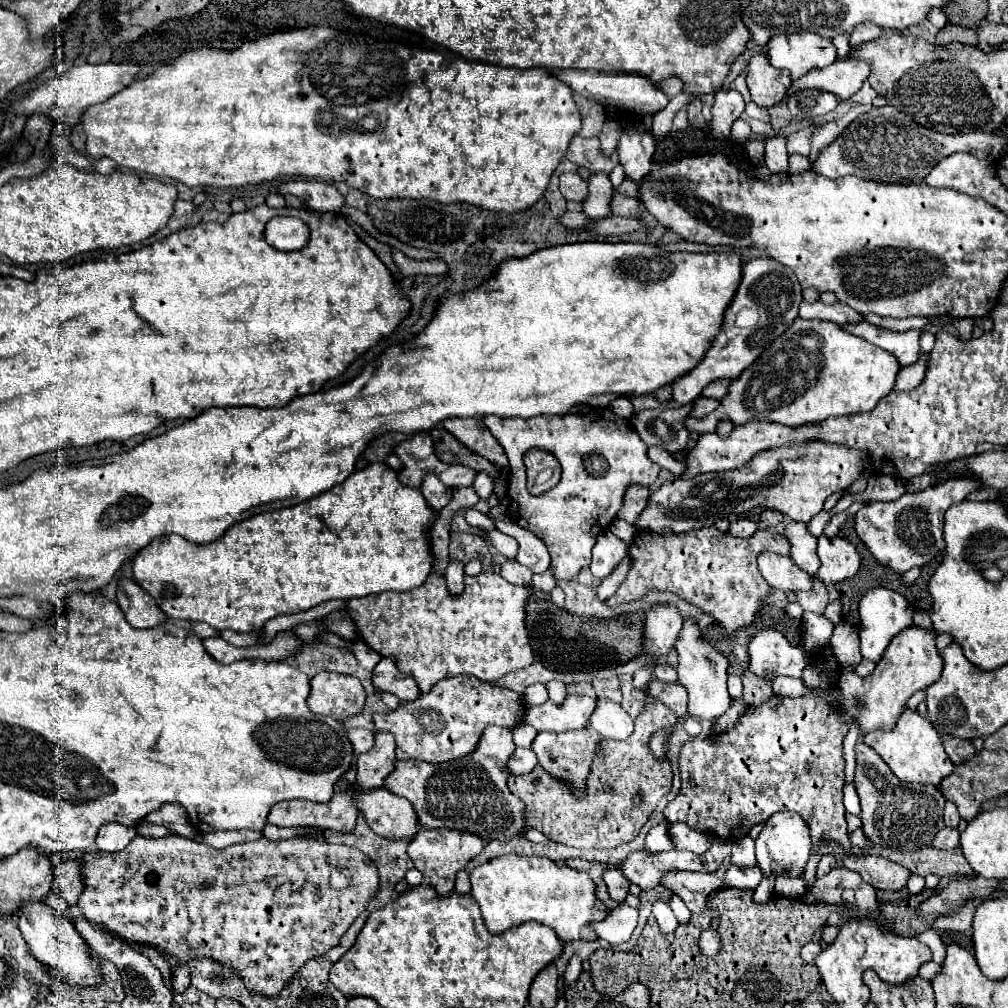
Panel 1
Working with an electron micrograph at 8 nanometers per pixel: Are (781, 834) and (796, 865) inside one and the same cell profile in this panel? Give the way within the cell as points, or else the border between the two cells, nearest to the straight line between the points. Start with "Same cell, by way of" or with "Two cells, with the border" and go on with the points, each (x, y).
Same cell, by way of (800, 854)

